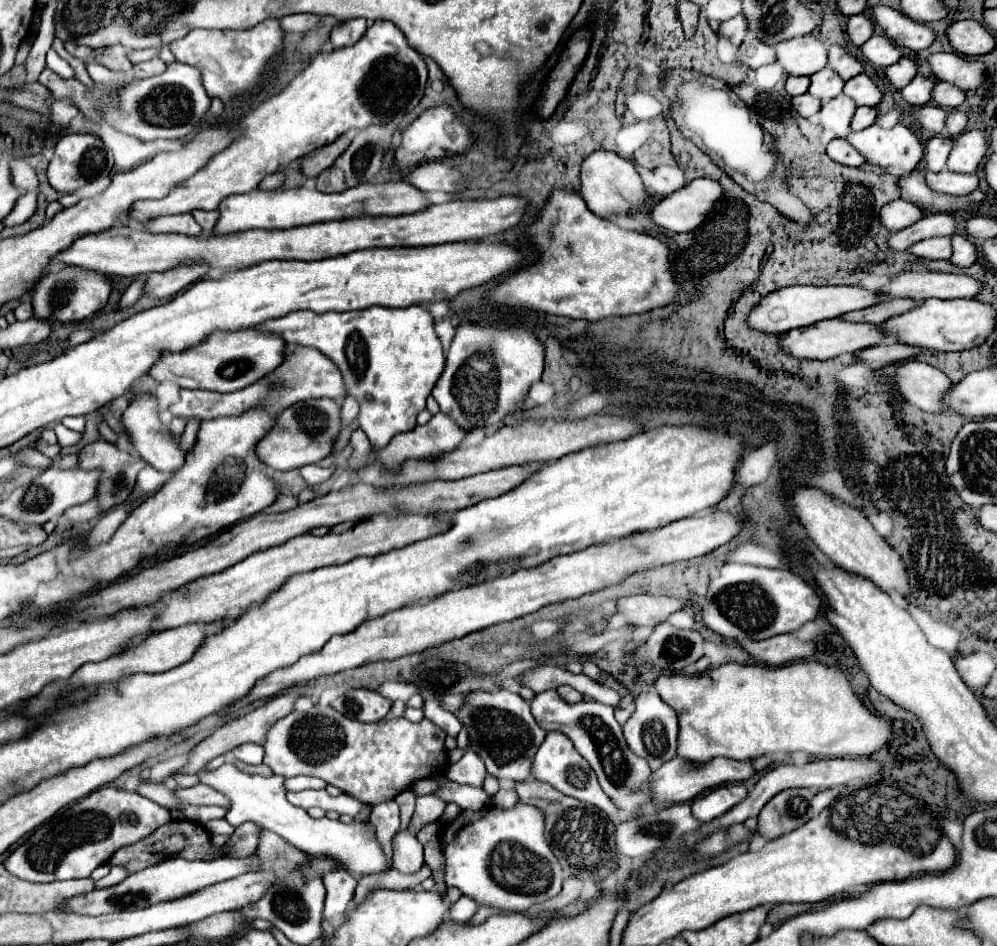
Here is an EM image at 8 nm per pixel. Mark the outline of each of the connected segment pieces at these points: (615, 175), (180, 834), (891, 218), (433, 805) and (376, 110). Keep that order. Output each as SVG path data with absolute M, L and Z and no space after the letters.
M593 151L583 163L581 163L581 195L587 203L587 207L595 215L607 215L607 213L629 213L633 207L643 205L647 199L645 187L641 183L641 177L635 169L635 165L623 157L619 157L613 151Z
M183 819L183 821L171 821L171 823L163 825L163 827L159 827L149 837L137 841L135 845L119 849L108 862L111 865L125 867L129 873L137 873L139 869L147 869L153 863L161 863L161 861L171 859L171 857L183 857L186 860L217 859L217 857L223 857L223 849L227 849L227 845L215 847L211 843L211 835L209 835L207 829L203 829L201 825L195 825L195 823L187 821L187 819Z
M903 199L887 203L879 213L879 219L883 221L883 227L887 227L893 233L899 231L899 229L905 229L907 225L917 223L921 217L923 217L923 211L917 205L913 205L909 201L903 201Z
M425 795L425 797L417 797L417 807L415 807L415 813L413 813L413 819L411 819L411 827L409 827L409 833L417 835L419 829L427 823L433 823L441 817L443 809L445 809L445 801L441 801L439 797L435 795Z
M375 21L353 47L317 55L279 95L267 99L243 119L245 133L241 137L165 199L137 201L131 209L131 219L143 225L157 215L191 213L195 209L213 211L225 197L257 189L265 175L329 145L347 131L381 125L397 113L413 111L425 93L425 83L427 65L423 55L407 45L401 29L391 21Z

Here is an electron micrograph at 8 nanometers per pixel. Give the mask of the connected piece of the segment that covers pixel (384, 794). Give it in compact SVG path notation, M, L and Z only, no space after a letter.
M315 705L307 713L289 713L269 729L263 743L263 763L277 775L315 775L363 803L381 803L393 799L407 783L445 775L449 763L443 741L445 733L429 719L421 723L407 719L361 723L351 721L333 707Z

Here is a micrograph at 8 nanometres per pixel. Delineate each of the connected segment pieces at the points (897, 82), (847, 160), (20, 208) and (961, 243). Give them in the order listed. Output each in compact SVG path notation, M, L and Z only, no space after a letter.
M903 57L903 59L897 61L895 65L887 67L887 69L885 69L885 75L887 75L887 79L891 81L891 85L893 85L895 89L903 89L903 87L917 75L917 67L915 67L915 63L913 63L911 59Z
M833 139L827 145L827 155L833 161L849 167L861 167L865 163L865 157L859 151L855 151L855 147L851 147L845 139Z
M27 193L25 197L19 197L13 211L3 219L3 225L15 227L15 225L25 223L35 213L35 199L37 199L37 193Z
M953 235L951 245L953 245L953 255L951 255L949 263L957 265L957 267L971 267L977 261L977 257L979 257L977 247L965 235Z

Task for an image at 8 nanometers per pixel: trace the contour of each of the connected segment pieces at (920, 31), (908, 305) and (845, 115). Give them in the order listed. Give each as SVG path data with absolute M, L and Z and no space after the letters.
M885 5L873 7L873 21L883 29L885 37L889 37L899 47L919 51L927 49L935 39L935 33L927 25L917 23L905 17L901 11L895 11Z
M883 299L877 305L871 305L867 309L859 309L855 313L847 313L841 319L843 321L851 321L851 323L873 323L879 325L895 315L901 315L909 309L913 309L915 305L919 305L919 301L911 301L911 299Z
M837 95L835 99L823 103L819 111L819 127L833 137L847 137L851 133L849 123L857 105L847 95Z

